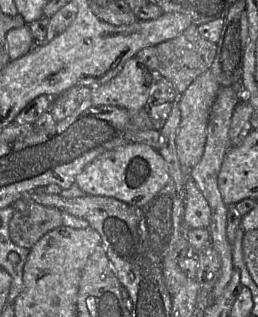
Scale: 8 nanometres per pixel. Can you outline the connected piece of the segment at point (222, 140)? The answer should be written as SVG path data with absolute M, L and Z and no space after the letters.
M237 87L220 88L210 109L203 155L200 161L191 170L187 171L187 175L195 181L211 208L211 221L208 229L212 246L221 260L220 276L213 288L214 301L223 294L234 270L233 248L226 234L228 206L224 203L218 187L218 174L226 153L232 147L229 138L231 117L235 107L241 100L241 89L237 89Z

